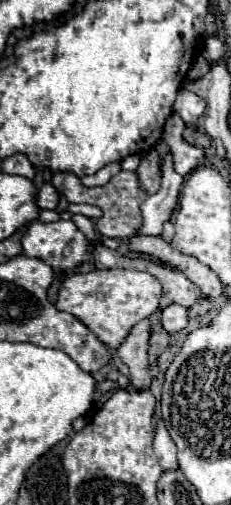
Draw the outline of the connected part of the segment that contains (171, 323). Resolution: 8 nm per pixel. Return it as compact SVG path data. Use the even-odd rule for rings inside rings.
M169 305L167 309L163 309L159 313L159 321L163 323L163 327L169 331L169 333L177 333L181 329L187 327L189 323L189 313L185 307L181 305Z

